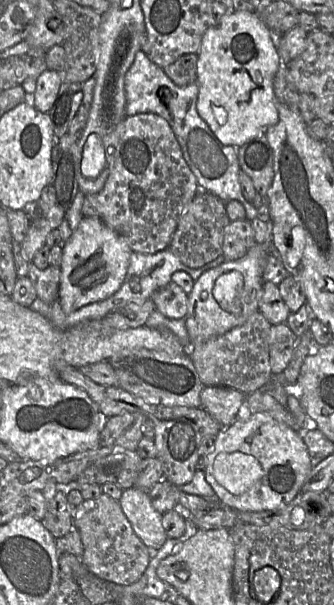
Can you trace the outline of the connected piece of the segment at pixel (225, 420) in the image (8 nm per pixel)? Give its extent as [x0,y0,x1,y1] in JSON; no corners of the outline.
[201,386,246,427]

